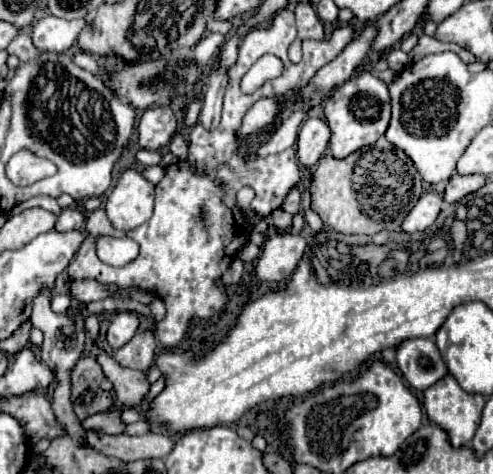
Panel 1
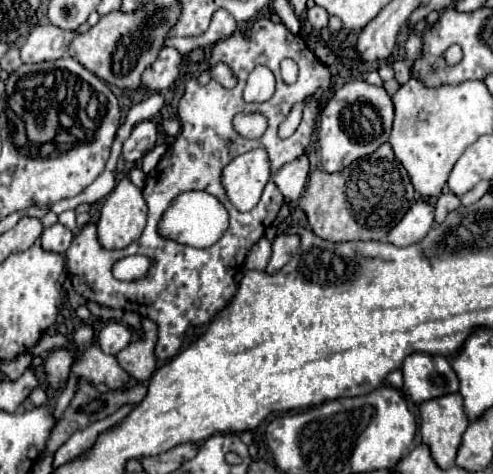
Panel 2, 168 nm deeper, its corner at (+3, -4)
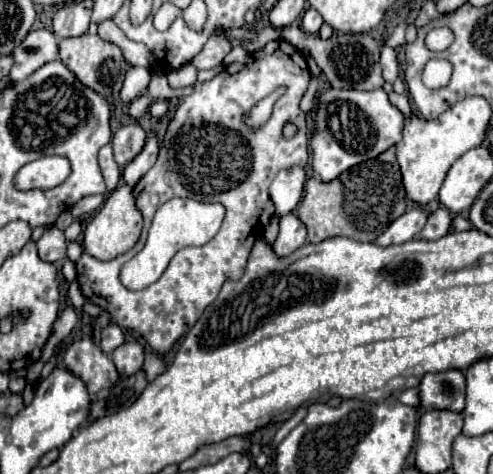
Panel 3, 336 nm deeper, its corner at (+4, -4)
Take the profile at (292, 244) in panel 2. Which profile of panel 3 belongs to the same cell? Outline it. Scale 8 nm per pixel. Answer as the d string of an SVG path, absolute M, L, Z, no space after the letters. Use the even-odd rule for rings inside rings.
M294 213L284 215L280 219L278 239L272 243L274 253L278 257L288 257L288 253L294 253L304 243L306 243L306 225Z

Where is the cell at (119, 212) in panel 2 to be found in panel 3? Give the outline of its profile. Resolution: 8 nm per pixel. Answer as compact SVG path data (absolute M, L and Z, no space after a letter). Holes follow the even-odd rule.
M126 183L118 185L110 197L102 203L98 215L94 215L90 219L90 223L84 229L84 251L90 253L92 257L100 259L100 261L110 261L126 251L130 251L142 231L142 213L140 209L136 209L136 199L132 197L132 187L128 187Z

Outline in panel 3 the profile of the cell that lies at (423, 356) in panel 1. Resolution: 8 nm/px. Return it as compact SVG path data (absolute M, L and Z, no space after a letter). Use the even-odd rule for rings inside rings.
M458 369L442 371L442 373L426 373L418 385L420 389L420 405L424 409L464 409L464 373Z

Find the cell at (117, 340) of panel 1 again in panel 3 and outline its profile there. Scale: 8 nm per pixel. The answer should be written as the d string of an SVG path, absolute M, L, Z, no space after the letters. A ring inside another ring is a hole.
M108 325L102 329L102 341L100 341L100 347L106 355L110 355L116 347L120 347L124 343L124 333L118 325Z

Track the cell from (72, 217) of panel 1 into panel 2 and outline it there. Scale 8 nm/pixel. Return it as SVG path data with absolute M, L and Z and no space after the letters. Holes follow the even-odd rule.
M55 223L55 225L51 225L49 229L43 231L43 235L41 235L41 247L45 251L63 255L69 249L71 239L73 239L73 233L67 227L63 227L61 223Z

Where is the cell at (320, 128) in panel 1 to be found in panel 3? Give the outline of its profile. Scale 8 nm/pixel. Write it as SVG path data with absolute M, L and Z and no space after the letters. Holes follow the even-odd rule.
M302 167L282 169L270 185L270 197L276 205L276 215L286 215L296 209L302 199L306 183L306 171Z

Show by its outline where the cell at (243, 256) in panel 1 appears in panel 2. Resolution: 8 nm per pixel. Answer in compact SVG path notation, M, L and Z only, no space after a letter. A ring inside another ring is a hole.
M261 237L257 241L257 245L253 245L253 249L249 251L249 257L245 261L247 269L265 269L271 257L271 241L267 237Z

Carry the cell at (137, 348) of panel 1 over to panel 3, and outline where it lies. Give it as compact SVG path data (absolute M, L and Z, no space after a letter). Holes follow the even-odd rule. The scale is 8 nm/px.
M124 343L112 355L112 361L122 377L138 373L144 365L144 347L140 343Z

